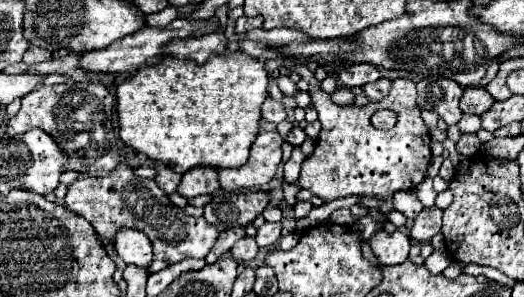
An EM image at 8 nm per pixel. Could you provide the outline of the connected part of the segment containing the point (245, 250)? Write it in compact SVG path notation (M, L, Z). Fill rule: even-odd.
M245 236L245 238L241 238L241 240L231 248L231 256L233 256L235 260L239 260L239 262L249 262L251 258L257 256L257 250L259 250L259 246L257 246L255 238Z

